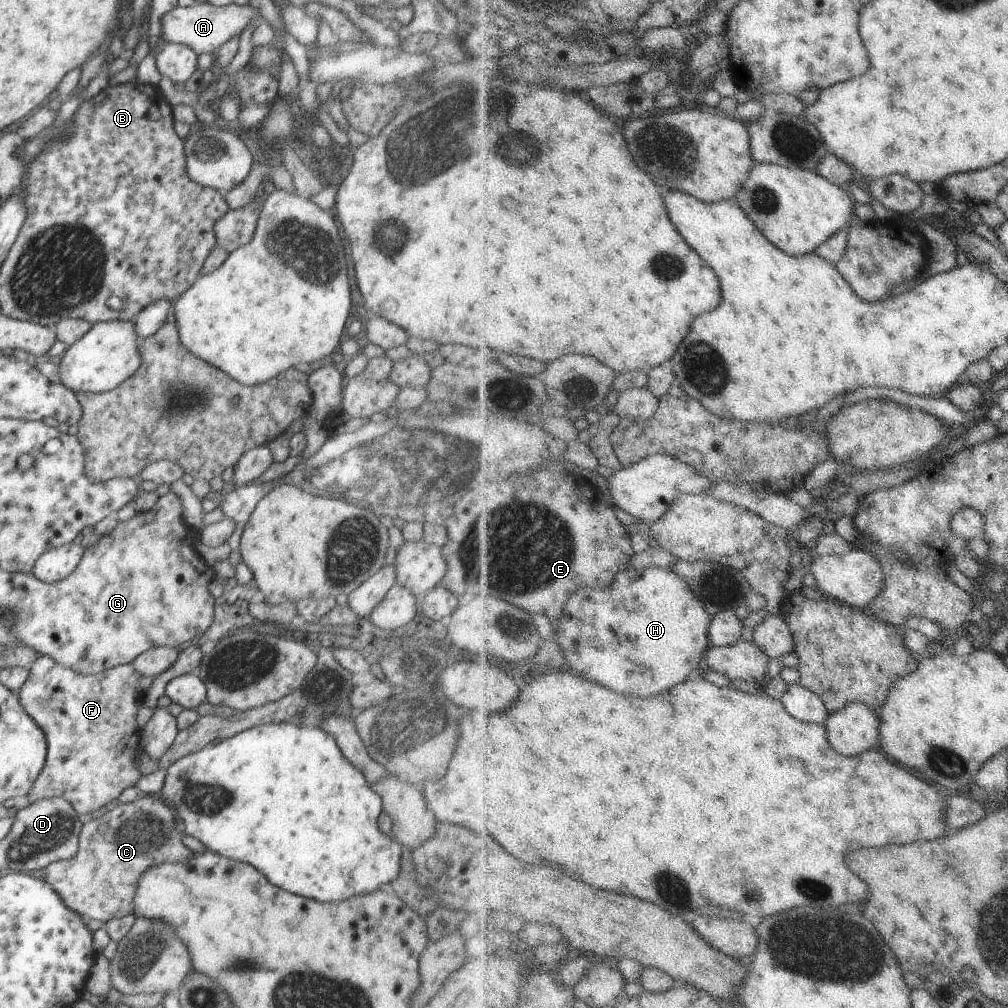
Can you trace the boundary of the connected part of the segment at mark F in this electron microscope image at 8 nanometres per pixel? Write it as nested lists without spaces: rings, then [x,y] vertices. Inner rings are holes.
[[[40,655],[32,664],[18,696],[22,709],[46,738],[47,756],[43,770],[27,795],[30,803],[61,797],[70,802],[76,812],[91,815],[105,804],[116,801],[119,794],[142,777],[135,766],[137,756],[143,751],[136,750],[139,728],[136,716],[142,696],[138,677],[130,663],[97,674],[78,673],[45,655]]]

